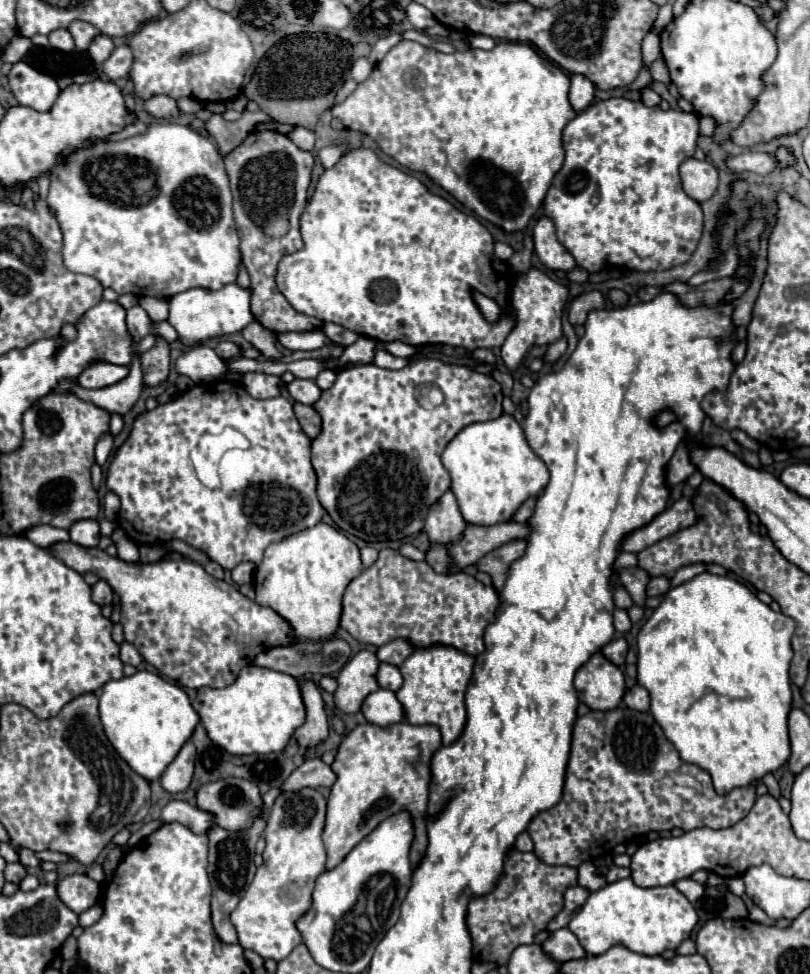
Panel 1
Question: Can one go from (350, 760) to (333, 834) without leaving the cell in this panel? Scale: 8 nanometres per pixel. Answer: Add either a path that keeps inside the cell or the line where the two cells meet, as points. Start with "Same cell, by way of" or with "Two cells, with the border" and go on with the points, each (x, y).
Same cell, by way of (351, 815)

